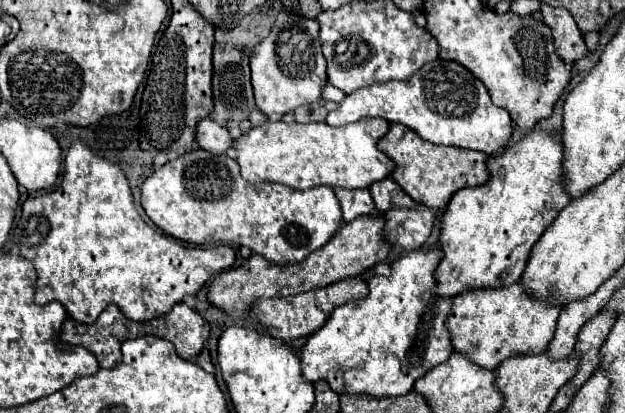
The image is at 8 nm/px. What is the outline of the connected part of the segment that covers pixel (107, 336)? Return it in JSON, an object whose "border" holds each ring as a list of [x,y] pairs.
{"border":[[[66,318],[60,338],[66,340],[68,344],[82,344],[84,348],[88,348],[98,358],[100,368],[114,368],[116,364],[122,362],[122,354],[112,350],[120,350],[124,340],[138,336],[138,322],[132,322],[132,334],[128,334],[128,324],[122,324],[122,328],[114,326],[116,324],[112,326],[80,324],[74,318]]]}

